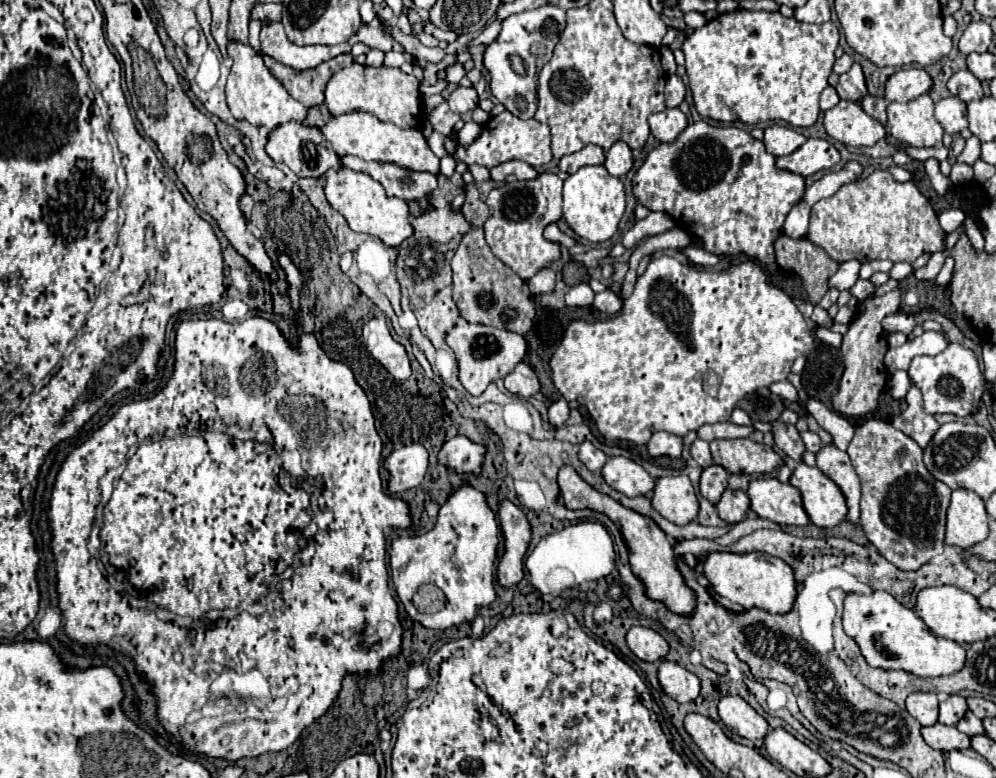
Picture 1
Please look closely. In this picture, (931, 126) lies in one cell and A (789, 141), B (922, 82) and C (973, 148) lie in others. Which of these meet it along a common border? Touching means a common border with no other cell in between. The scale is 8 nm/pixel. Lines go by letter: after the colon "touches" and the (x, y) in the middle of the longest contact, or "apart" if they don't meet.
A: apart
B: touches (909, 100)
C: apart

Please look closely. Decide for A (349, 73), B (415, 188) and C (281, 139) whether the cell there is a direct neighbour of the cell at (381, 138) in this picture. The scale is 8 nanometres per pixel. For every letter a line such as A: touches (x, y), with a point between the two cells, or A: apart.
A: touches (377, 117)
B: touches (389, 162)
C: touches (329, 143)

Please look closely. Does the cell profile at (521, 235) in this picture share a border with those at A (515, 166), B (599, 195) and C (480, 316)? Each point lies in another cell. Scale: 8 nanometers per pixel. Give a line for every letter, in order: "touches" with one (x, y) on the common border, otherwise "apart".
A: touches (521, 180)
B: touches (562, 199)
C: touches (491, 248)

